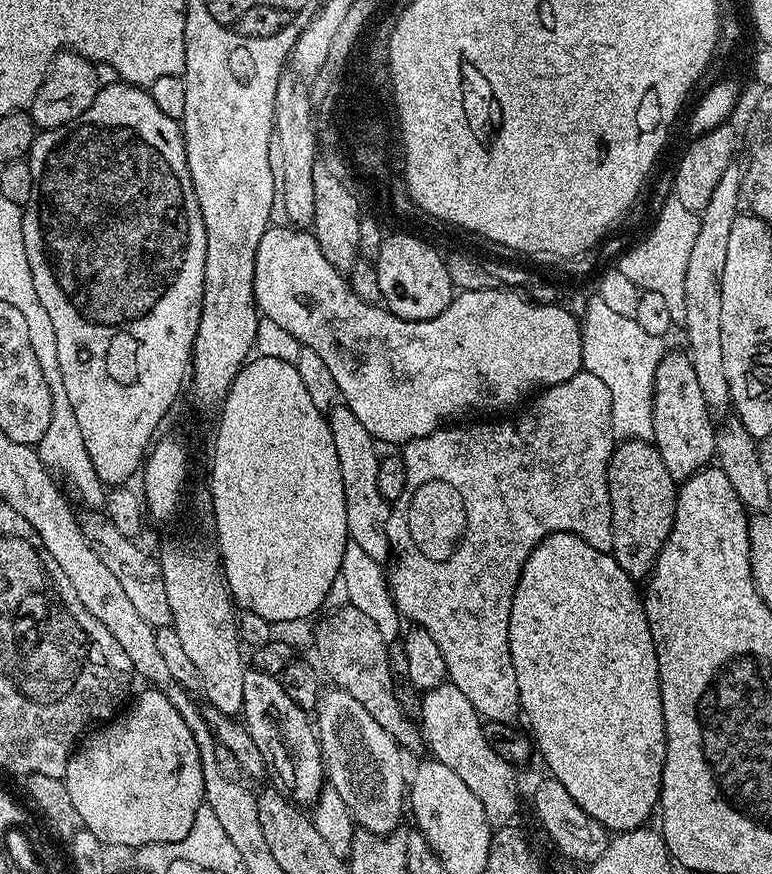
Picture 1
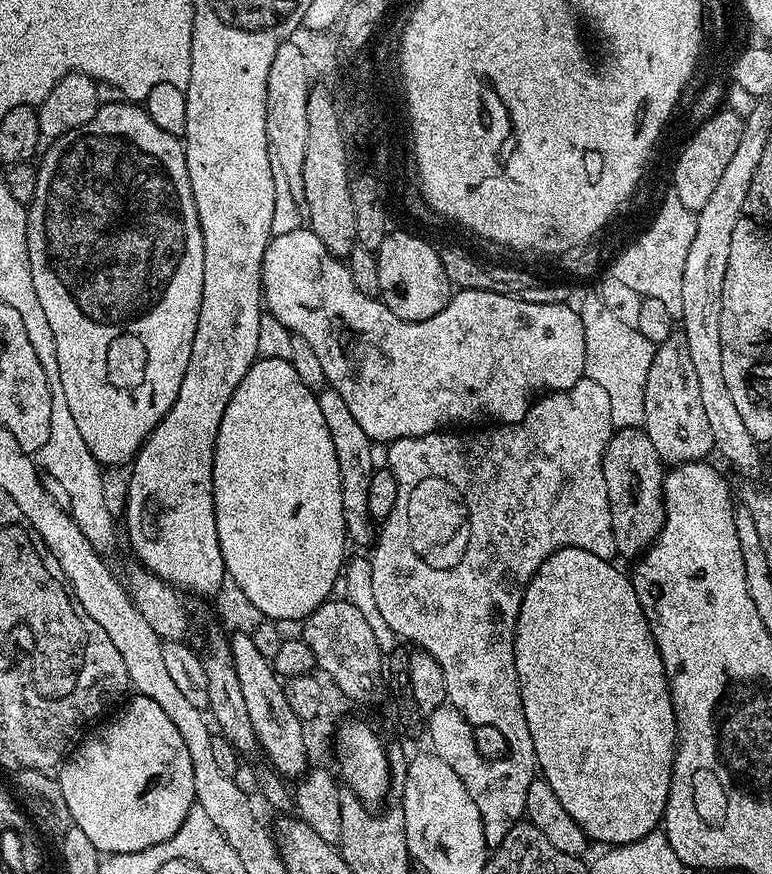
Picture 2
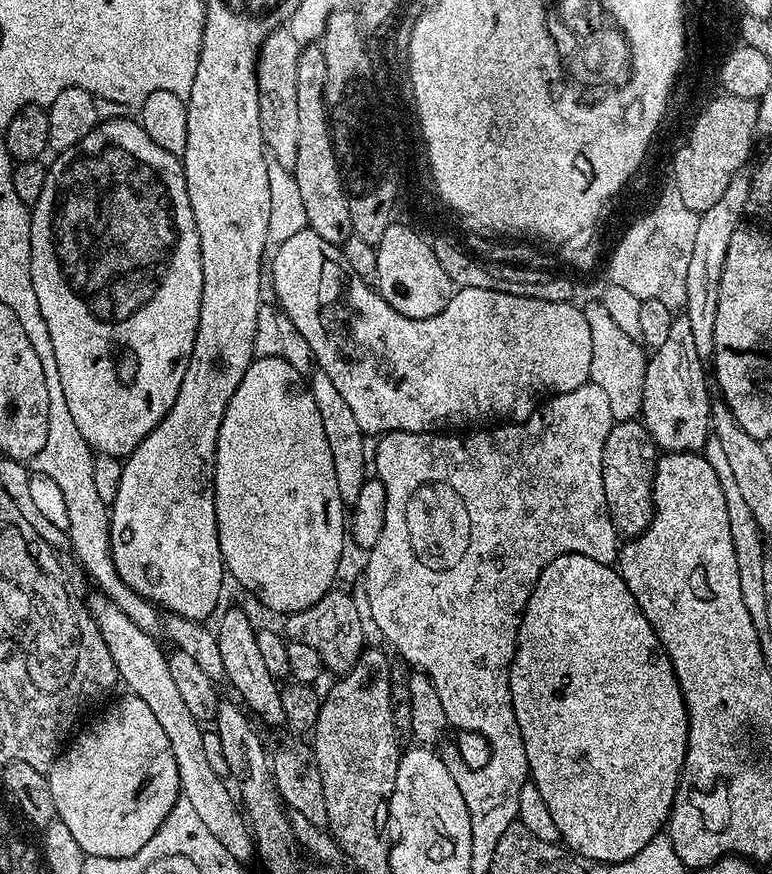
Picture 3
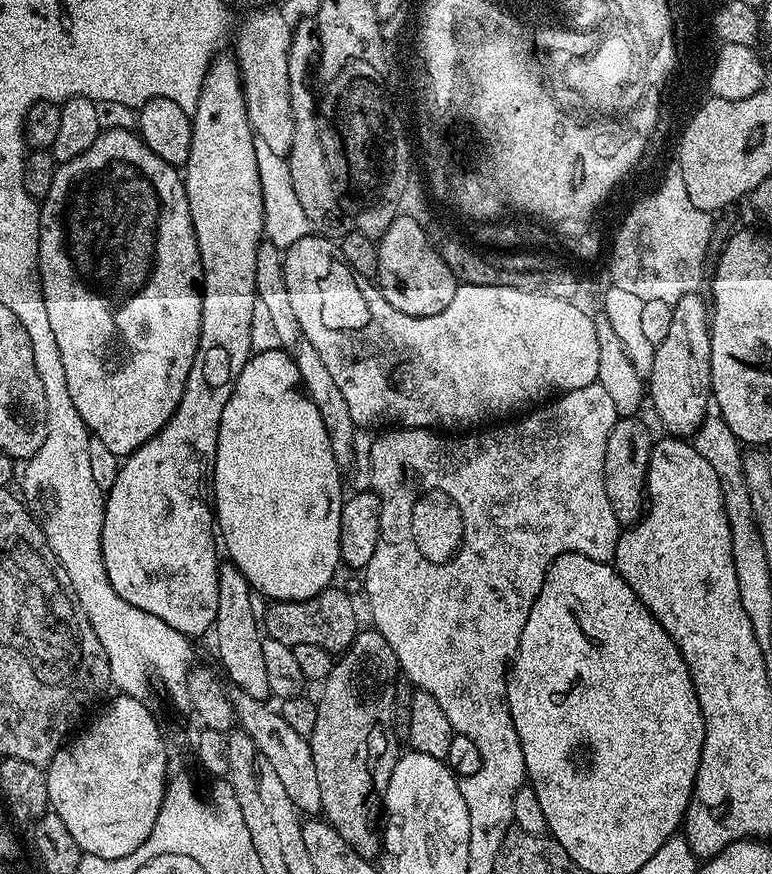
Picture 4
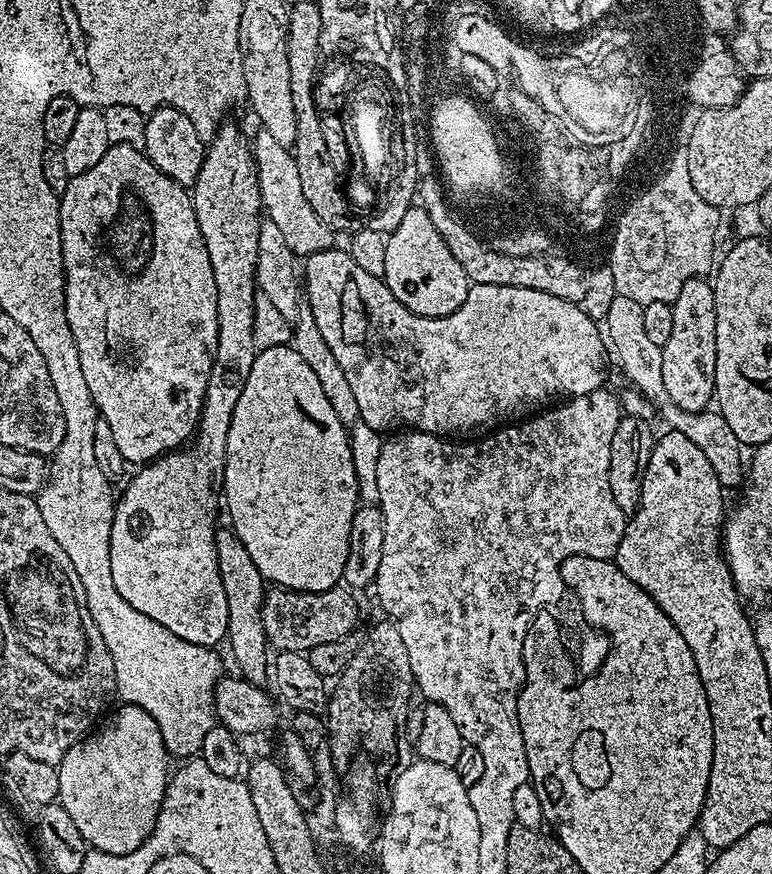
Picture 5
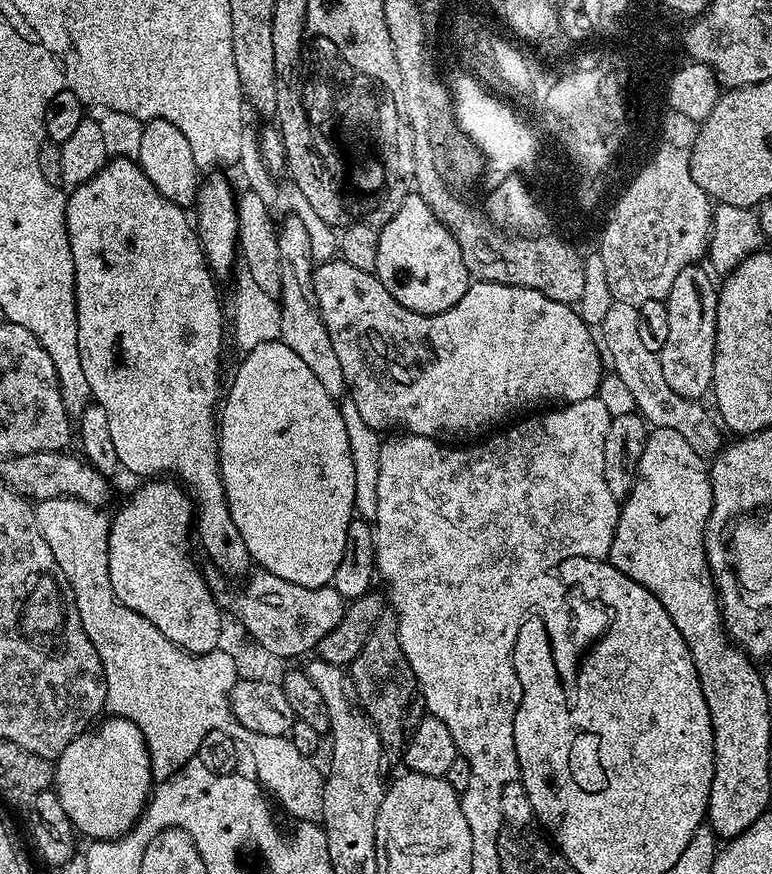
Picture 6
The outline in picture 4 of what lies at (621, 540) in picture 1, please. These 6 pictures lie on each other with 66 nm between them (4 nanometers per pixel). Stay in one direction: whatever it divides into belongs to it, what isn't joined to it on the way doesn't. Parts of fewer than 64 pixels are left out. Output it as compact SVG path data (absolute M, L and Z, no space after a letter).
M636 416L617 419L614 430L610 430L610 442L606 442L606 462L604 463L604 481L606 498L614 510L621 526L639 524L646 511L646 489L648 486L648 463L654 436L648 433L646 425Z

